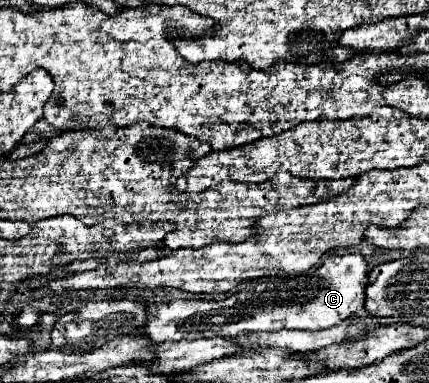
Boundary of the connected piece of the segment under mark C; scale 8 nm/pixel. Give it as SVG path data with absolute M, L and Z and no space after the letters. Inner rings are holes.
M331 254L325 258L325 262L319 266L319 268L313 268L311 272L303 274L303 276L287 276L287 278L257 278L257 280L251 280L247 288L243 288L241 292L237 294L231 294L223 300L173 300L169 304L147 304L147 326L143 326L143 330L137 330L137 332L143 332L147 334L155 344L161 344L161 342L167 342L167 340L197 340L197 338L213 338L213 336L227 336L227 338L233 338L237 334L243 334L243 332L277 332L277 330L283 330L283 328L295 328L295 330L323 330L323 328L331 328L331 326L337 326L339 322L347 320L351 314L355 314L359 308L365 306L365 286L367 286L367 274L369 274L369 266L365 262L365 258L361 254Z

